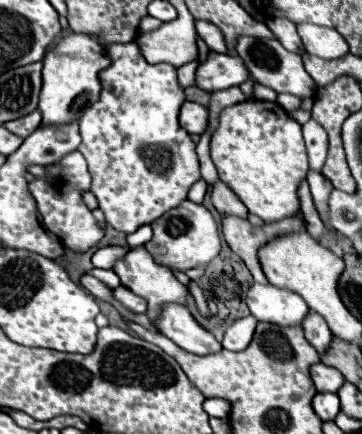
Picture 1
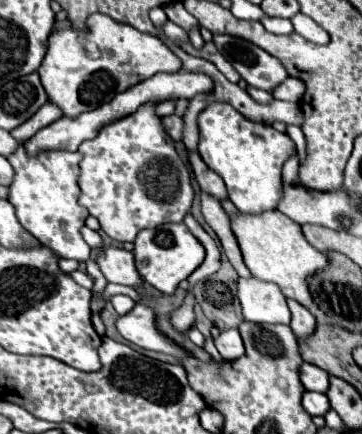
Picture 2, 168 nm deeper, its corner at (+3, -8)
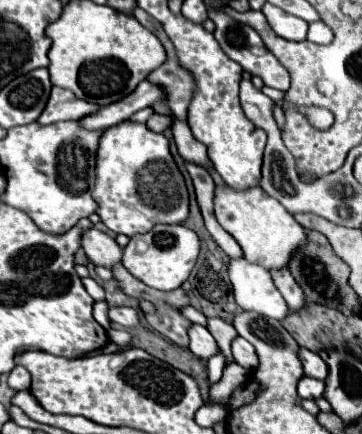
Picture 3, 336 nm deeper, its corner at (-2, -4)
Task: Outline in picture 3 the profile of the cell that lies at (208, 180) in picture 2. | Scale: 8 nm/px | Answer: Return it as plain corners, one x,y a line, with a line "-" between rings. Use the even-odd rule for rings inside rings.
172,116
172,134
174,134
174,142
176,142
176,148
180,152
180,156
188,162
194,162
194,164
200,164
200,166
210,166
210,160
208,160
208,154
206,154
206,148
202,142
198,142
188,124
174,118

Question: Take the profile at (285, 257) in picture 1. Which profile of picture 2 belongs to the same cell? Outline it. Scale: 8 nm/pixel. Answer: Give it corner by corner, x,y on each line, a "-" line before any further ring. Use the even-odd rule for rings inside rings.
279,210
263,212
257,216
239,214
239,216
231,218
231,224
233,224
233,232
237,236
237,242
241,246
245,264
249,264
251,274
263,282
277,284
287,298
303,304
317,318
317,322
327,322
327,316
313,302
311,292
309,292
309,276
327,268
327,256
321,254
319,250
315,250
305,240
301,226
297,226
291,218
283,216

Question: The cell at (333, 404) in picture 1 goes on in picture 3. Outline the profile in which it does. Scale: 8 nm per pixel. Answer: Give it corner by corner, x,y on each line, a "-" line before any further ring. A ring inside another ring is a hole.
302,376
300,382
298,382
298,396
300,398
310,398
310,400
316,400
324,394
324,382
316,380
316,378
308,378
308,376

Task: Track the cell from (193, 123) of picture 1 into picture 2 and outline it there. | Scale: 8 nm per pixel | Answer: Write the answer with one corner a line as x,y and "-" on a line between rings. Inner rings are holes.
171,114
171,116
163,118
163,126
165,126
167,134
169,134
175,142
183,138
183,126
185,126
185,124
183,124
183,118
181,118
181,116

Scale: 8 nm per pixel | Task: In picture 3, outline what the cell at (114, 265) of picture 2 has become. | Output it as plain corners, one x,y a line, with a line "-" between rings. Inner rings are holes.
88,228
80,236
80,244
82,244
82,250
86,252
86,256
90,258
90,262
94,262
98,266
112,268
114,264
120,262
122,248
106,232
100,232
96,228

